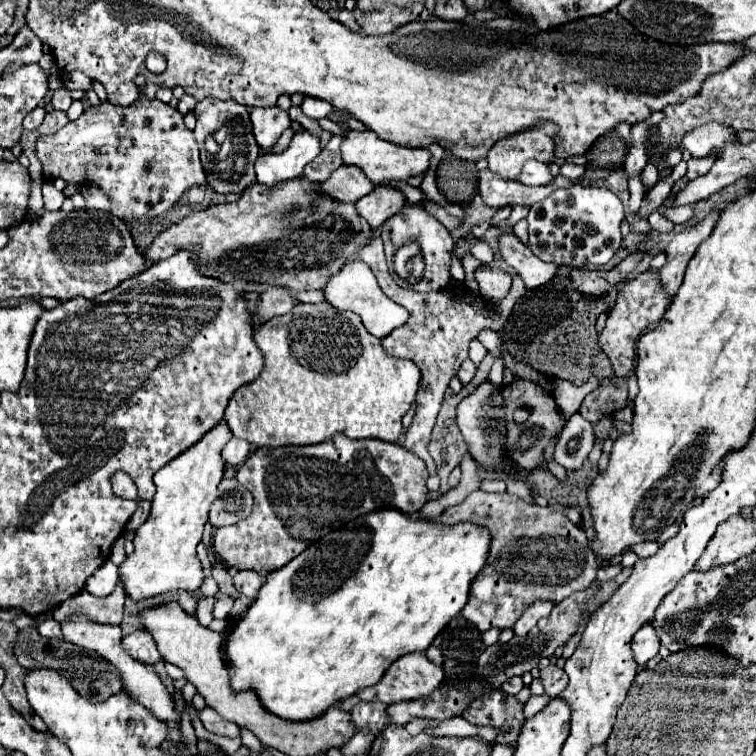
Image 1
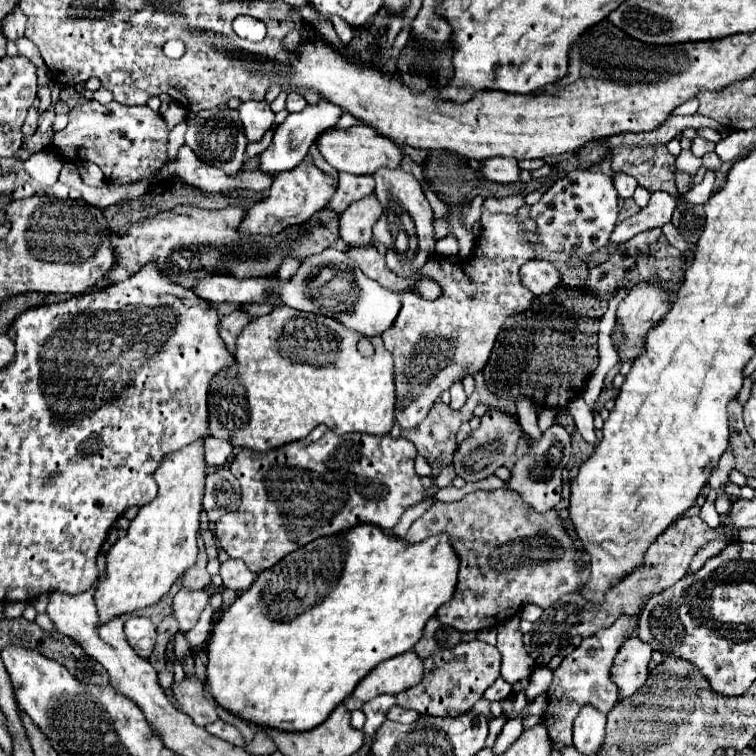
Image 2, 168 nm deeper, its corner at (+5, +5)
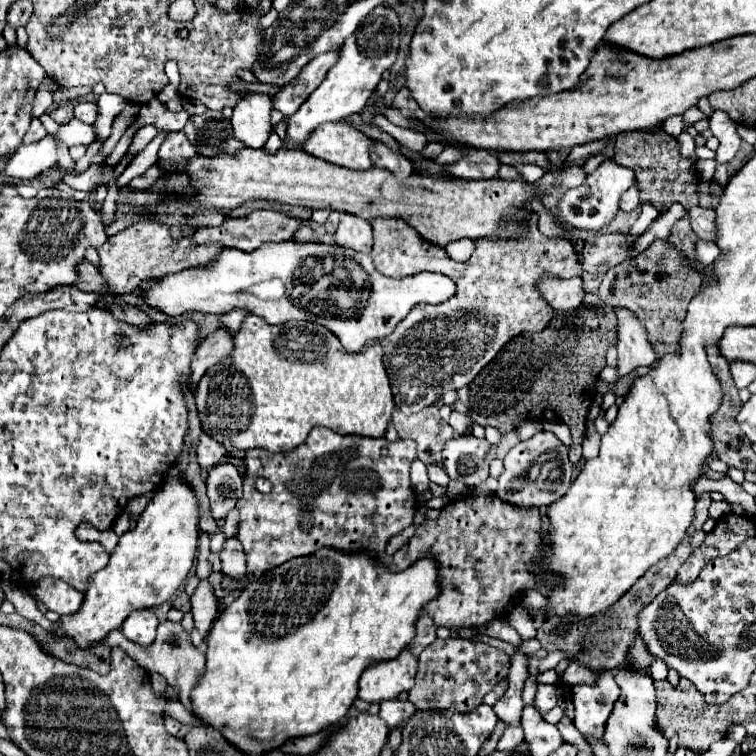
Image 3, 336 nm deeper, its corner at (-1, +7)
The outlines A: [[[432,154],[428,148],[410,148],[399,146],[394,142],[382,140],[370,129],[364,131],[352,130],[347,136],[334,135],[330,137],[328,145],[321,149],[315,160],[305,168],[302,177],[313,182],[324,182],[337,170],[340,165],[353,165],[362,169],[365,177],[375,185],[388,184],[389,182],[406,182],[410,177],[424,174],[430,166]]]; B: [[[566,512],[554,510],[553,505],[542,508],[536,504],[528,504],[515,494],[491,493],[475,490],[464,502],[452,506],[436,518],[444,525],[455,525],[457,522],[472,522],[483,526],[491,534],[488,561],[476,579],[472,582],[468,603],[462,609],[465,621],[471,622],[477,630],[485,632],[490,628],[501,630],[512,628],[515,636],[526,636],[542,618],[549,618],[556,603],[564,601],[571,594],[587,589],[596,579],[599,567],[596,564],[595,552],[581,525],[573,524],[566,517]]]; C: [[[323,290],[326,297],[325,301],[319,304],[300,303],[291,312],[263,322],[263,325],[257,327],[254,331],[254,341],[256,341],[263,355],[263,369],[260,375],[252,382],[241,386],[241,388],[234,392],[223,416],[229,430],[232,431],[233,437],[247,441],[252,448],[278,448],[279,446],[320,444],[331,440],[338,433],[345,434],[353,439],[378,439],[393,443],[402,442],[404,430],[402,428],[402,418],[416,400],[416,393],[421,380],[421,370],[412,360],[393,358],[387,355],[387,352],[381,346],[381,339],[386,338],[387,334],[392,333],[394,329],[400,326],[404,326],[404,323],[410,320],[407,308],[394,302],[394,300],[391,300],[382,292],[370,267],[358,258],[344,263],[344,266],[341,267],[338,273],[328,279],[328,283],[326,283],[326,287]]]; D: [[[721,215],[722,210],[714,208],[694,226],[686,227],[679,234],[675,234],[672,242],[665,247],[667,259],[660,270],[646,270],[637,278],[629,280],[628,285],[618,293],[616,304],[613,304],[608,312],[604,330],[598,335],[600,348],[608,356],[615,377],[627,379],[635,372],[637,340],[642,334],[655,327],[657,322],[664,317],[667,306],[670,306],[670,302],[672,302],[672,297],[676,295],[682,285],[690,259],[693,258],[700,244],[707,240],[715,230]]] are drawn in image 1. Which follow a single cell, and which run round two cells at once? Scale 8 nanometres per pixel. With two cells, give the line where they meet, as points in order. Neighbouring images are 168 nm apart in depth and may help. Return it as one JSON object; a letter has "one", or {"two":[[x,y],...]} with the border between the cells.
{"A":{"two":[[343,137],[339,146],[340,161],[343,164]]},"B":{"two":[[555,603],[550,600],[535,600],[511,627]]},"C":{"two":[[325,301],[337,308],[350,309],[355,312],[365,329],[380,339]]},"D":{"two":[[659,270],[661,284],[671,297]]}}

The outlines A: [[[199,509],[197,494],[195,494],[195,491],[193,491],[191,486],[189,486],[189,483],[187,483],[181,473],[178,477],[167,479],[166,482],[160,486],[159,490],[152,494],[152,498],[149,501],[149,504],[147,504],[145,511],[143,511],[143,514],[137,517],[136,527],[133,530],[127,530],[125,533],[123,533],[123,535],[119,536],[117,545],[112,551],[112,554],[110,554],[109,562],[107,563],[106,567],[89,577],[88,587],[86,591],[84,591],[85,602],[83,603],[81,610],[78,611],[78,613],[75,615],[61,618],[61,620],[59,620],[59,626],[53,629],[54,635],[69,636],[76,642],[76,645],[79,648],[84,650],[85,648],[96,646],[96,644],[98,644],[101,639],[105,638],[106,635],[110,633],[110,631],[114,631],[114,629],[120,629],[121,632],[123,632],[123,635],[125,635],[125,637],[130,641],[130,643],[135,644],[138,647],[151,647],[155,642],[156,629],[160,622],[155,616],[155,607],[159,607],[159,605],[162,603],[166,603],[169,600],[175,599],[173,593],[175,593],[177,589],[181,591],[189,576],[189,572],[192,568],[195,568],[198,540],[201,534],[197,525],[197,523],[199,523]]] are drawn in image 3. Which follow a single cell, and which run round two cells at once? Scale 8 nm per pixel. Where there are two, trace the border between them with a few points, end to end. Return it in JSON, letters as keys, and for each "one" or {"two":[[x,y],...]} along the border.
{"A":{"two":[[153,610],[149,608],[135,610],[122,623],[120,628]]}}

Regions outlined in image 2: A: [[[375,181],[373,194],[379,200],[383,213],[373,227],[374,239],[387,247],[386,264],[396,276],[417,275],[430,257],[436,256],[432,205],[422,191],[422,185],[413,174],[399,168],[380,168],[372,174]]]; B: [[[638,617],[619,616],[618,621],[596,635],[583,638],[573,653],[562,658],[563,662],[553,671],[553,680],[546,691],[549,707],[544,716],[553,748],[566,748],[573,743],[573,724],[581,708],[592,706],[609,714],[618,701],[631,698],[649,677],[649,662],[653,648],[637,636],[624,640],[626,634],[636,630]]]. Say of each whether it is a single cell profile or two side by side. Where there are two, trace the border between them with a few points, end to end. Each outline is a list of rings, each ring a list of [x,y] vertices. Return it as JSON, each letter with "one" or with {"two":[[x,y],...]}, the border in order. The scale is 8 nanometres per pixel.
{"A":"one","B":{"two":[[624,640],[615,654],[609,672],[610,678],[617,690],[618,700]]}}

